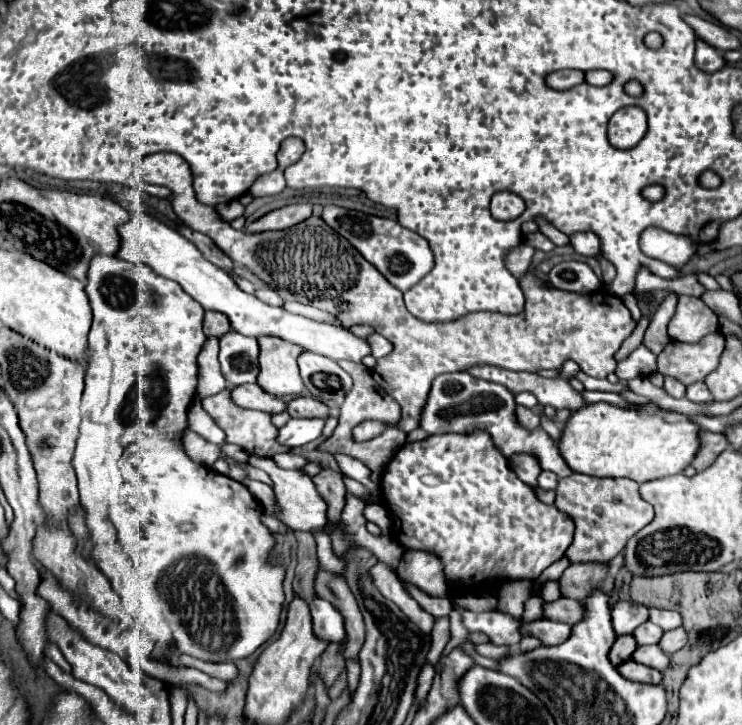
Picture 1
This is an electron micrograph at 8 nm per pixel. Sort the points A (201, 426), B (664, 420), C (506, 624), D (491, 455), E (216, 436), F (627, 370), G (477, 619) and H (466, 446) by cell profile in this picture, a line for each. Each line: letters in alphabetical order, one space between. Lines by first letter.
A E
B
C G
D H
F

